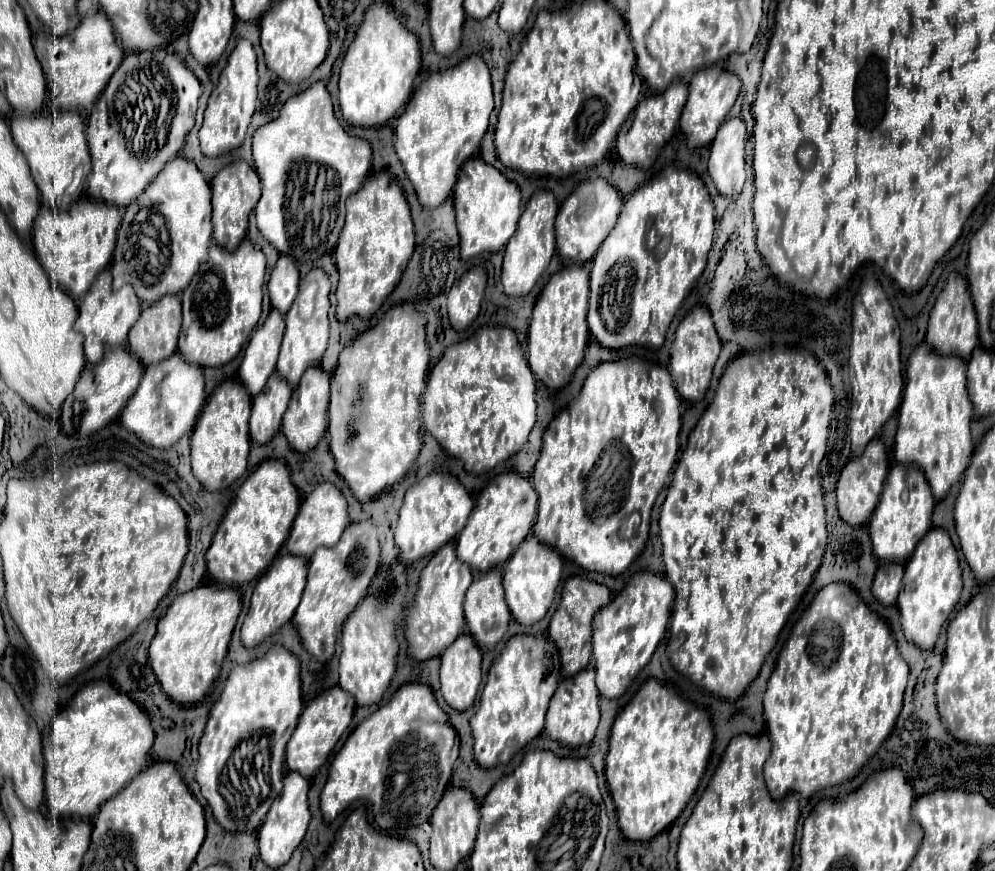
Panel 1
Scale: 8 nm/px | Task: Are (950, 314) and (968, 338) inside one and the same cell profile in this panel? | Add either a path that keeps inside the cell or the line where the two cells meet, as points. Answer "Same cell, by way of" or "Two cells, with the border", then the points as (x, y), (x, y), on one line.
Same cell, by way of (964, 329)

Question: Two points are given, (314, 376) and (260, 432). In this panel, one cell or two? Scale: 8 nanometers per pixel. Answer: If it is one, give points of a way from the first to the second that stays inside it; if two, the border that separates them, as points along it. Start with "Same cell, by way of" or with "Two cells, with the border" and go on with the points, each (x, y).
Two cells, with the border (280, 430), (282, 418), (283, 415), (286, 413), (293, 392), (293, 387)

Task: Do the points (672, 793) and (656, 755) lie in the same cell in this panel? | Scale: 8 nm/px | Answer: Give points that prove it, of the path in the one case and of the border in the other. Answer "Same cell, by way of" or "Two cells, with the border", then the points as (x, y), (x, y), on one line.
Same cell, by way of (665, 774)

